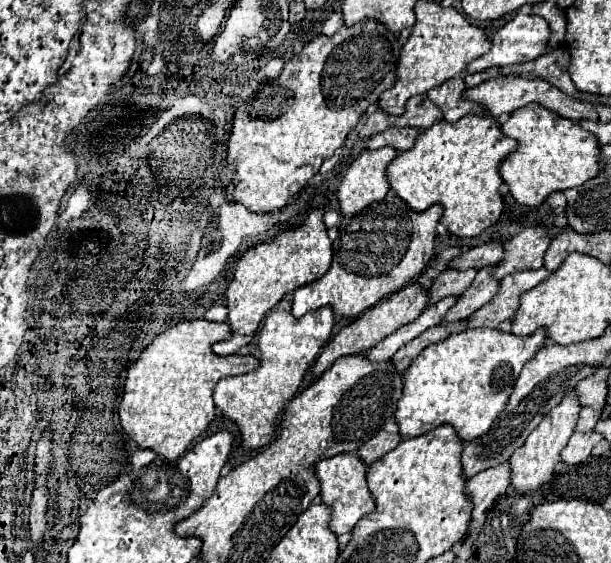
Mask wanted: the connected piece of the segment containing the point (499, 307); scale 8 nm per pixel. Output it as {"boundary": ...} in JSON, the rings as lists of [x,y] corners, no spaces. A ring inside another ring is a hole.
{"boundary":[[[539,268],[539,270],[525,270],[525,272],[517,272],[517,274],[509,274],[501,280],[501,288],[499,294],[485,306],[481,306],[469,320],[469,328],[479,328],[479,326],[487,326],[487,328],[497,328],[503,320],[513,318],[517,308],[519,308],[519,300],[521,294],[539,286],[543,280],[547,280],[551,276],[551,272],[547,268]]]}

